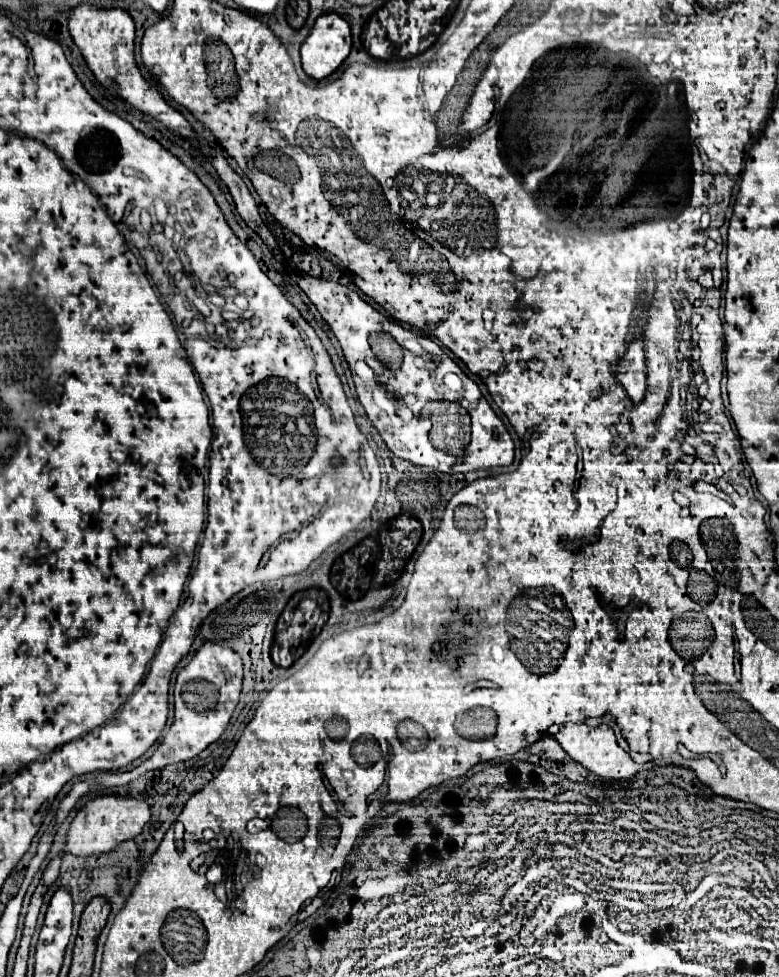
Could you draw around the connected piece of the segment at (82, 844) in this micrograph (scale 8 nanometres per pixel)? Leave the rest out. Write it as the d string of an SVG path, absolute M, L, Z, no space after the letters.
M98 796L84 804L74 816L68 836L66 836L66 854L74 856L94 856L114 850L120 842L134 838L150 820L150 808L144 800L120 798L120 796Z

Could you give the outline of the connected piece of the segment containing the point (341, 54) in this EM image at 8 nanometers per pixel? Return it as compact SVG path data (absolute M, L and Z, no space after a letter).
M326 12L316 18L310 34L300 46L302 68L308 76L322 80L344 62L350 48L352 38L348 22L336 12Z

